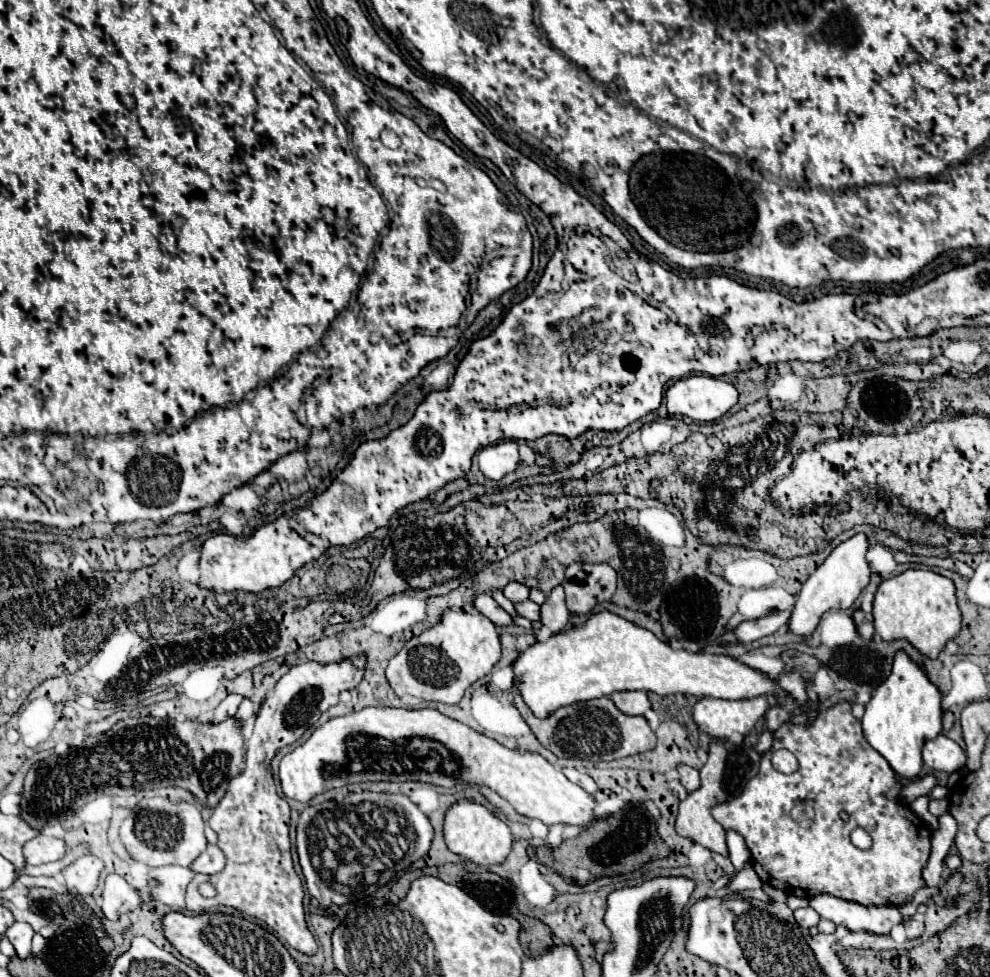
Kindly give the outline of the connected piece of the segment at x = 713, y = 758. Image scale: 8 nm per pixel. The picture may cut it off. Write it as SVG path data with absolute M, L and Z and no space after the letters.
M712 740L710 748L708 748L708 760L706 764L700 768L700 776L702 776L702 786L694 792L690 792L678 808L678 816L676 816L676 832L680 836L686 836L718 854L728 854L726 848L726 830L712 818L710 808L718 802L726 802L730 798L736 798L742 788L746 786L746 782L756 776L756 772L760 770L760 754L756 750L750 748L750 756L746 750L746 760L744 760L744 746L734 746L730 740Z

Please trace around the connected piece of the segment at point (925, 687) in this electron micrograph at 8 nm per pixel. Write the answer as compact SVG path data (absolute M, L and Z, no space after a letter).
M900 650L894 656L890 676L874 690L872 700L866 704L862 728L872 748L888 760L900 778L916 778L922 770L922 744L940 734L942 714L942 694L938 686L930 682L926 670L918 662Z

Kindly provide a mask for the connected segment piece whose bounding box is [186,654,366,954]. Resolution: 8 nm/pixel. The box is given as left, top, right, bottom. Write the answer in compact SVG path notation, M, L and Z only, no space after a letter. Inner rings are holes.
M354 654L340 662L320 664L320 662L300 662L284 674L278 684L268 692L254 724L254 732L246 744L246 768L238 774L220 804L214 808L210 818L210 828L218 834L218 846L226 854L226 866L216 876L196 876L188 884L186 908L190 912L230 912L248 920L264 922L278 938L288 942L292 948L314 954L318 944L310 934L304 920L304 888L292 866L290 856L290 806L284 798L276 794L272 780L270 760L274 754L292 742L296 742L308 726L312 726L322 712L338 704L342 692L354 690L366 670L366 656ZM208 880L214 884L216 894L204 898L200 894L200 884Z

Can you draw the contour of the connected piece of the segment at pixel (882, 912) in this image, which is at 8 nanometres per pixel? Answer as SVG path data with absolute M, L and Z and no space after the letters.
M820 894L810 898L810 906L834 924L842 924L850 930L868 930L874 934L888 934L892 926L902 922L896 906L862 906L856 902L846 902L830 894Z

